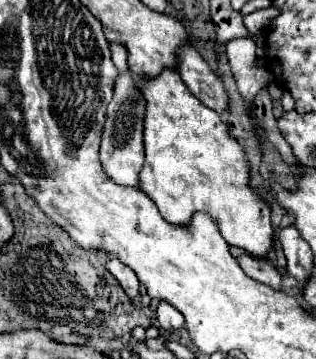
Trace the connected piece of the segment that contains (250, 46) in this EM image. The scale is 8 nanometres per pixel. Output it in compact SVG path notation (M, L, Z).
M250 37L228 41L226 55L228 55L232 75L236 79L236 87L248 107L248 113L252 113L250 107L252 107L256 93L268 87L274 81L274 77L268 69L256 63L256 43Z

